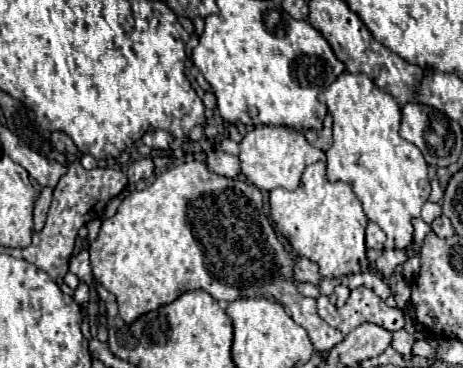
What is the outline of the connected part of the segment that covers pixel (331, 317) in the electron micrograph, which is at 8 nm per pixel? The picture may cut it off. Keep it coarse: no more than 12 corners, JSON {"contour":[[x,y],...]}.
{"contour":[[358,286],[338,308],[316,299],[319,316],[348,334],[364,322],[404,328],[402,308],[388,308],[372,288]]}

